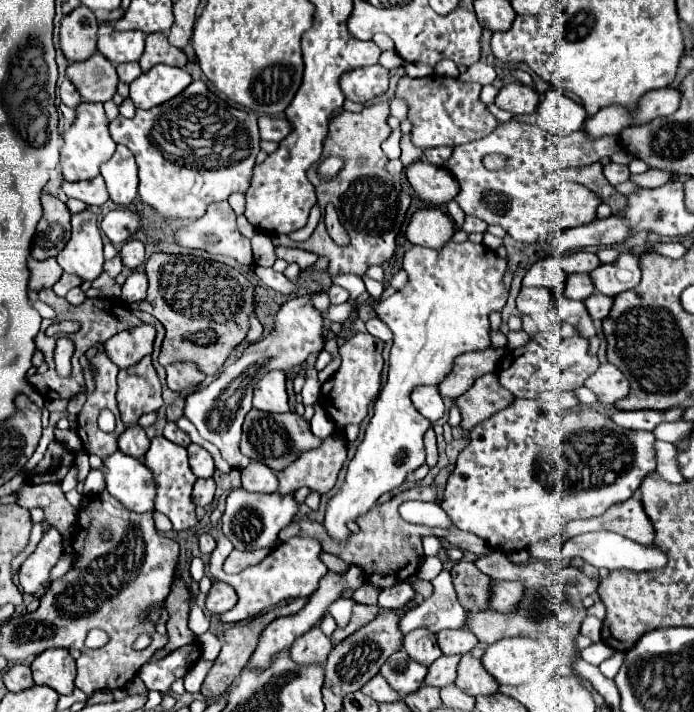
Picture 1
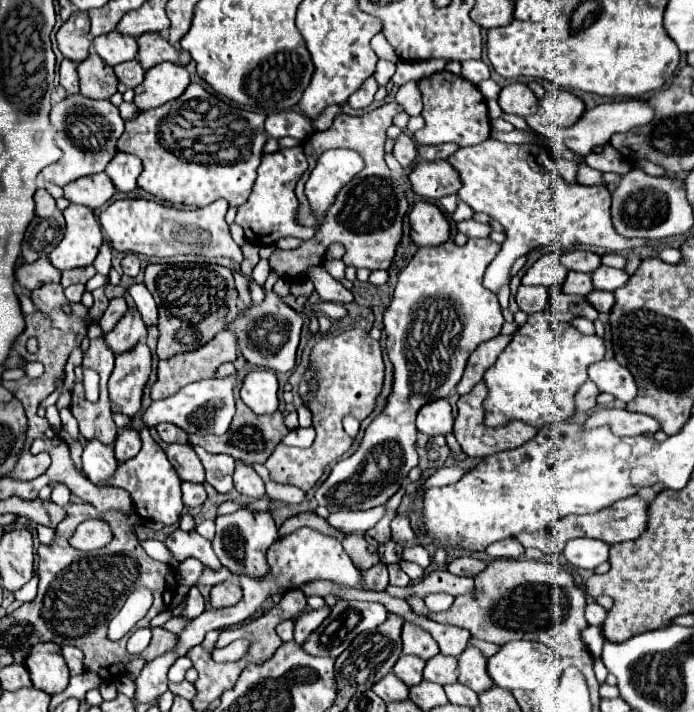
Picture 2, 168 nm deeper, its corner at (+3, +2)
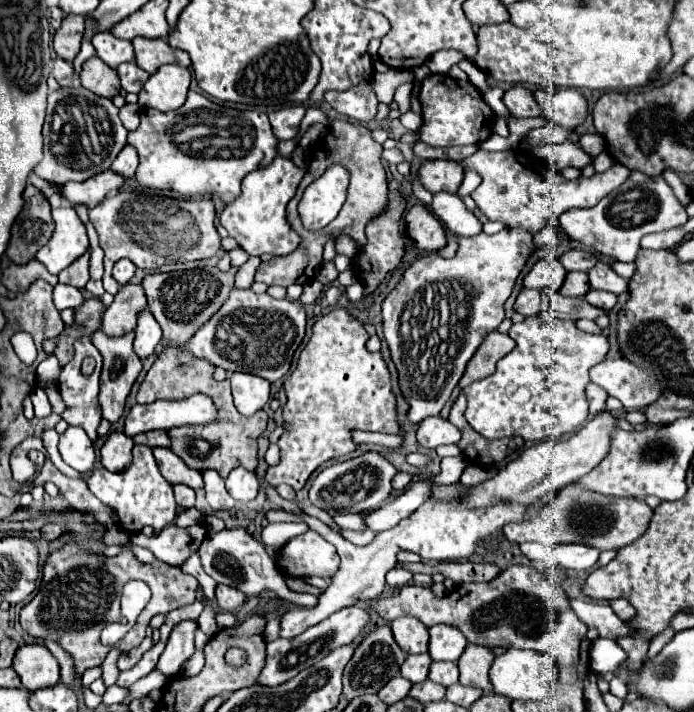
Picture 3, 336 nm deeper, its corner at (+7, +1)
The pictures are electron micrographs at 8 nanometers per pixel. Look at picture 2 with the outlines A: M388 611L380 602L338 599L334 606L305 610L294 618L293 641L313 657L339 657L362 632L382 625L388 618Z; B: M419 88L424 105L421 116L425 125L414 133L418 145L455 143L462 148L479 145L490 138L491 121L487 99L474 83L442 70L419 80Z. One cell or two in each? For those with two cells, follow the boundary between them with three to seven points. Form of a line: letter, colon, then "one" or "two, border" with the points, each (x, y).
A: two, border (331, 606), (327, 615), (301, 646)
B: one

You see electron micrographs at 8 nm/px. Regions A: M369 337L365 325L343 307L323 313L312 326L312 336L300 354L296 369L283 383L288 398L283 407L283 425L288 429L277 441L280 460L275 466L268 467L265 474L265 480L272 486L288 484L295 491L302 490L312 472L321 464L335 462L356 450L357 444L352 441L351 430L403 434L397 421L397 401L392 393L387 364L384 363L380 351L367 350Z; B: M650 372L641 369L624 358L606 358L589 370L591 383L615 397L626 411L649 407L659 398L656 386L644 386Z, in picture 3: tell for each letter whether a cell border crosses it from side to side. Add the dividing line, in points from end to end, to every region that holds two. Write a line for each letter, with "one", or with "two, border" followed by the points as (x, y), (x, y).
A: one
B: one

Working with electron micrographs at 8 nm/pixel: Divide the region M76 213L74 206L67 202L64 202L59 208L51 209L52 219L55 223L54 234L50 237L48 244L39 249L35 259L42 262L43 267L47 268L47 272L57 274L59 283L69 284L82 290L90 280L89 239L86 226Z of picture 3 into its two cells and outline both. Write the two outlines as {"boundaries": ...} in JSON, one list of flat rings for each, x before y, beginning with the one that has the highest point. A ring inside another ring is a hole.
{"boundaries":[[[67,202,51,209,55,223,54,234,35,256,50,274,58,274,89,251,86,226,76,213,74,206]],[[87,251,83,256,80,256,78,260,75,260,73,264,61,270,61,272,57,274,59,283,69,284,80,290,85,288,84,286,86,286,88,280,90,280,89,257,90,252]]]}

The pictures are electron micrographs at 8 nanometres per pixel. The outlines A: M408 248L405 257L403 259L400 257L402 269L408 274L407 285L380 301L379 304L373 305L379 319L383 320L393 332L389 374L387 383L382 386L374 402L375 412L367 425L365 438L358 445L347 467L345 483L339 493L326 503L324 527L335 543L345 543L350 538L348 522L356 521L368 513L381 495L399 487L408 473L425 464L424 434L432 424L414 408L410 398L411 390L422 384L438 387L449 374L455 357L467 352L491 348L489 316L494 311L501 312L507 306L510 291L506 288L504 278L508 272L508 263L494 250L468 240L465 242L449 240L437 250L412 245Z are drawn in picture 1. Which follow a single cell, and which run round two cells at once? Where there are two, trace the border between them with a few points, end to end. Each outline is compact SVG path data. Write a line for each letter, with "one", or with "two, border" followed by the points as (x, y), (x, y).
A: one

